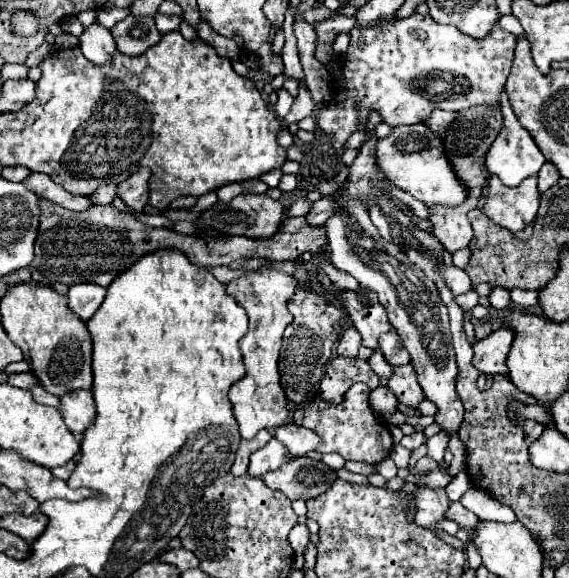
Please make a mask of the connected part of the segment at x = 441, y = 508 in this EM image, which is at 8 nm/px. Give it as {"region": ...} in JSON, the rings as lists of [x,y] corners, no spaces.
{"region":[[[417,484],[417,490],[413,492],[417,514],[415,524],[421,528],[433,528],[439,520],[443,520],[443,514],[449,506],[449,498],[445,494],[445,488],[429,488],[425,484]]]}

